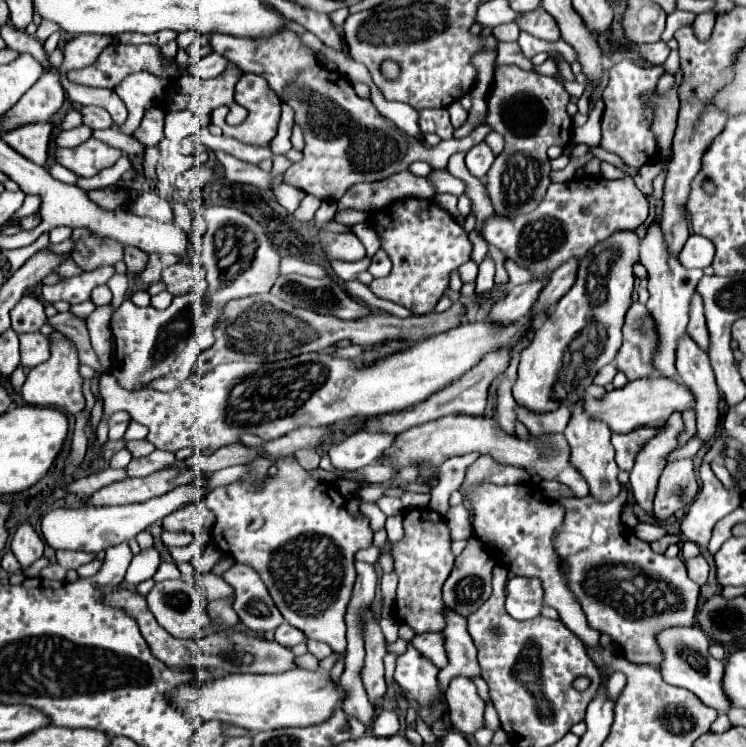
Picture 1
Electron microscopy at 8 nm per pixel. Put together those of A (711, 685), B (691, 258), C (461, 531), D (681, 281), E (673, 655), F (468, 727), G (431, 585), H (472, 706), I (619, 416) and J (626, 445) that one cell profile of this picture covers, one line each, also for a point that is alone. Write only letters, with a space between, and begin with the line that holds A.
A E
B
C
D
F H
G
I
J

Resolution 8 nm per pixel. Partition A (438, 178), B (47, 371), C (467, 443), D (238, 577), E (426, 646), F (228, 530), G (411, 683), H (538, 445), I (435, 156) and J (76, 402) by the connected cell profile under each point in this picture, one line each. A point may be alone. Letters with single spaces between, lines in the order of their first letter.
A
B J
C H
D
E
F
G
I

